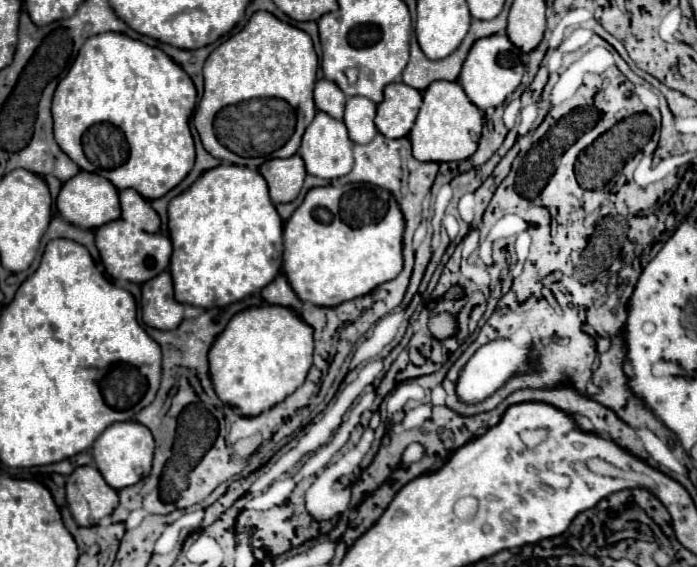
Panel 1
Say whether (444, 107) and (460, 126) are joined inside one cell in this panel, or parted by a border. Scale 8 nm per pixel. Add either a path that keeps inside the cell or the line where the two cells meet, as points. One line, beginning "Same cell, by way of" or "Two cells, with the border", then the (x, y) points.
Same cell, by way of (451, 115)

